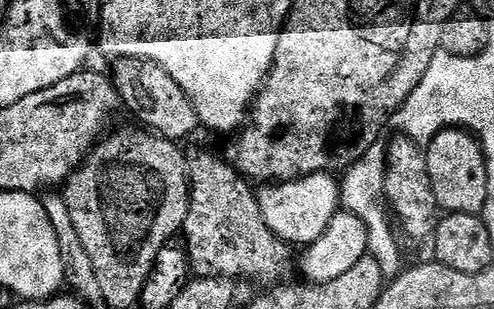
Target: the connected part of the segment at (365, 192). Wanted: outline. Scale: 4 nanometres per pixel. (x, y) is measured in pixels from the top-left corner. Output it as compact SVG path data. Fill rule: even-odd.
M380 142L370 146L370 150L366 150L361 160L343 173L339 185L343 211L352 212L358 218L362 218L368 228L368 251L378 262L378 266L382 266L385 281L391 282L404 271L406 261L400 253L400 244L396 241L391 226L388 225L390 216L386 211L385 201L382 199L384 196L385 149L385 145Z

